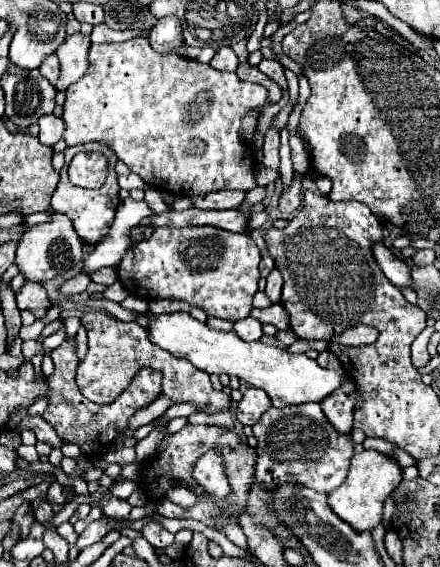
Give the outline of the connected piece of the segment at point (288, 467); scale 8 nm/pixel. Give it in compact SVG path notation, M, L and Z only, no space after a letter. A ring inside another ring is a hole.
M303 403L291 407L269 407L253 425L257 437L255 479L263 489L275 489L287 481L301 483L319 493L329 493L343 483L353 457L353 441L339 435L327 421L319 403Z

